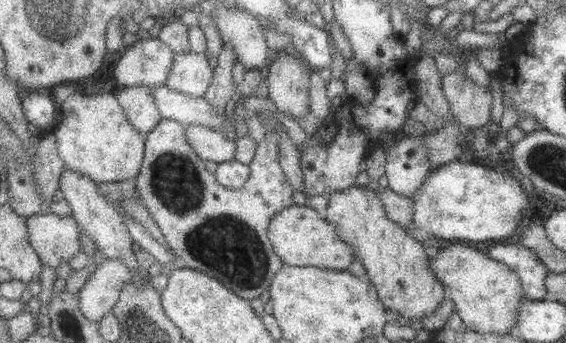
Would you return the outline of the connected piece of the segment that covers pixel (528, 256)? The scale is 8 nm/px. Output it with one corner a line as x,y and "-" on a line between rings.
518,243
497,244
487,252
496,262
511,267
519,275
525,297
531,300
545,300
548,267
540,261
537,254

